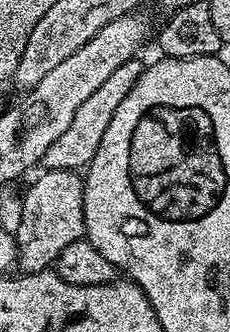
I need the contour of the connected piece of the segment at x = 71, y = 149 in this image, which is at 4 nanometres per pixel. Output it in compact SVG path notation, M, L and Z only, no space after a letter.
M136 58L125 62L125 66L119 67L100 88L93 90L93 94L89 94L89 98L85 98L85 102L78 107L77 114L73 114L73 122L69 122L65 132L45 150L41 161L44 169L65 170L66 172L86 169L93 154L97 154L97 146L101 146L101 137L105 134L105 129L109 126L109 121L113 118L117 106L121 106L125 94L129 94L129 90L133 90L137 78L143 73L145 64L141 60Z

